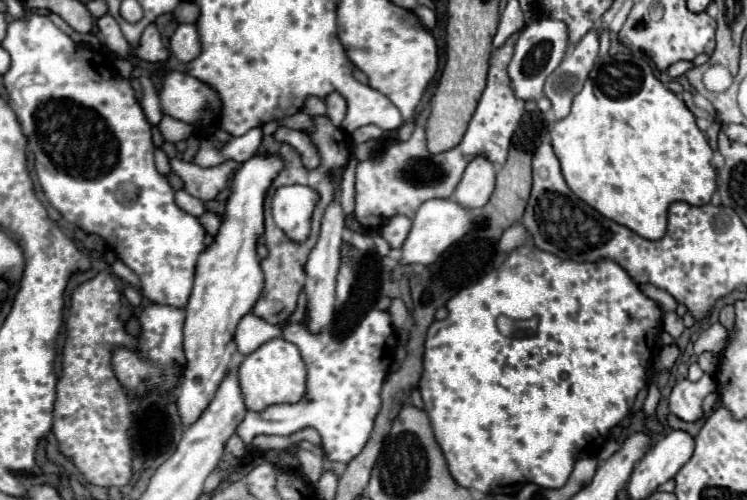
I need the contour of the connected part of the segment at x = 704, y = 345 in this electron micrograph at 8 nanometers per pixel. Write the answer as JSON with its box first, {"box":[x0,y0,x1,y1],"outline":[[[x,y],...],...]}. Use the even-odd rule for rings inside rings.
{"box":[695,323,729,355],"outline":[[[715,323],[699,335],[699,339],[695,341],[695,353],[697,355],[703,353],[703,351],[721,353],[723,347],[727,345],[727,339],[729,339],[729,331],[721,323]]]}

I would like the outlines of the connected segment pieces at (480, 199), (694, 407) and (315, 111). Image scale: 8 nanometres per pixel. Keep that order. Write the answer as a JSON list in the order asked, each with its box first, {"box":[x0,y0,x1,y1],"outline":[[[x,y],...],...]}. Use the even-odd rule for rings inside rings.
[{"box":[453,157,495,209],"outline":[[[475,157],[467,165],[463,179],[453,193],[453,199],[469,209],[483,207],[495,189],[495,175],[495,165],[487,157]]]},{"box":[669,373,715,423],"outline":[[[705,373],[695,383],[681,379],[669,395],[669,409],[679,419],[687,423],[695,423],[697,419],[703,417],[703,399],[711,391],[715,391],[715,381],[713,381],[713,375],[709,373]]]},{"box":[303,97,327,117],"outline":[[[317,97],[307,99],[307,103],[305,103],[303,111],[305,111],[305,113],[309,113],[309,115],[313,115],[313,117],[317,117],[317,115],[327,115],[323,99],[317,99]]]}]

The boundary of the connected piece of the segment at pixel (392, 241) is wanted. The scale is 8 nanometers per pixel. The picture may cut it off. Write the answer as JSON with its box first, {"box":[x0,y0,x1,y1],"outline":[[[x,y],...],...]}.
{"box":[381,217,411,249],"outline":[[[395,217],[383,225],[381,237],[389,243],[391,249],[401,249],[409,235],[409,229],[411,229],[411,221],[407,217]]]}

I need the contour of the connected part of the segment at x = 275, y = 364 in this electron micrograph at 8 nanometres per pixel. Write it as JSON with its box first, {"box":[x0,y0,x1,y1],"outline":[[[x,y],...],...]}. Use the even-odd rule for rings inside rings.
{"box":[239,339,307,413],"outline":[[[271,339],[245,357],[239,367],[239,383],[247,409],[261,413],[271,405],[301,401],[307,393],[307,367],[301,359],[299,349],[293,343],[285,339]]]}

